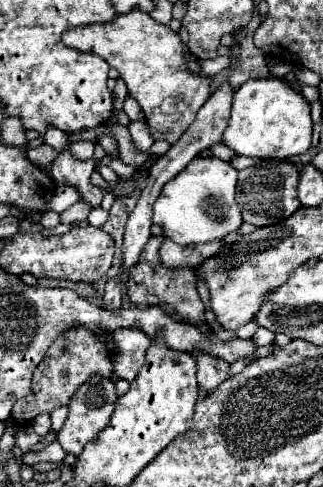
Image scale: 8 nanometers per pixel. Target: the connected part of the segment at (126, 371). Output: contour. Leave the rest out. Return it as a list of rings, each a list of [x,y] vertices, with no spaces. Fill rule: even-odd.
[[[125,327],[113,331],[113,339],[117,345],[117,355],[113,359],[113,371],[117,377],[131,381],[137,377],[141,363],[145,359],[145,351],[151,339],[139,327]]]

